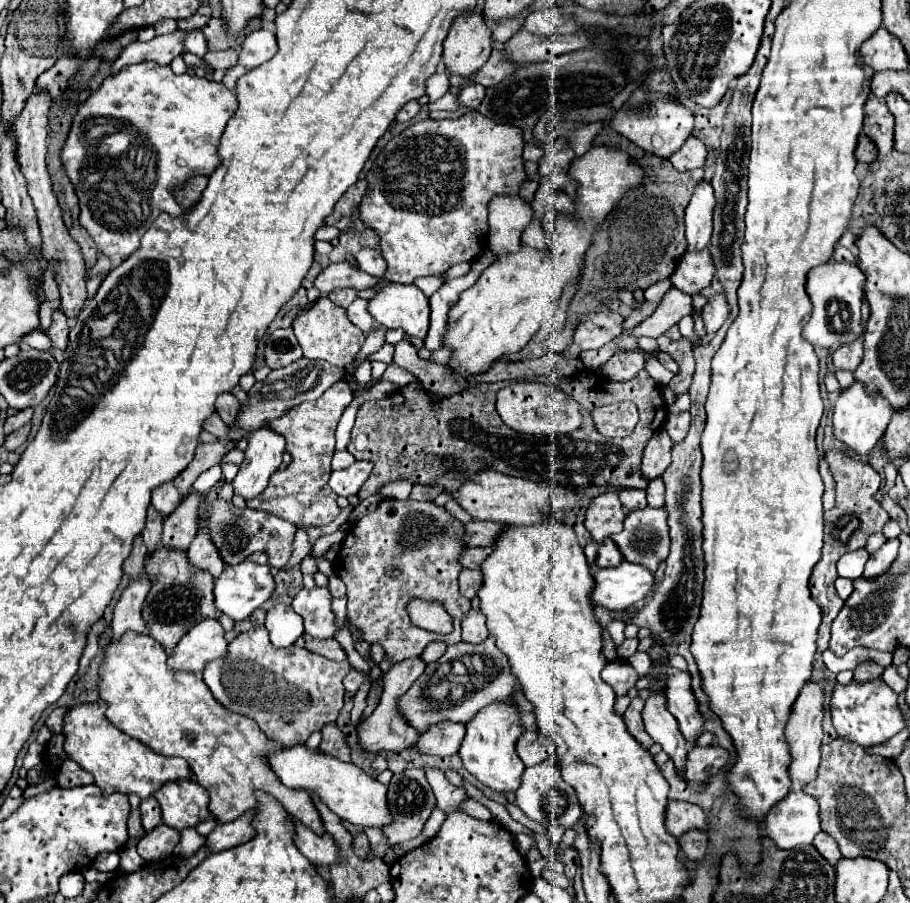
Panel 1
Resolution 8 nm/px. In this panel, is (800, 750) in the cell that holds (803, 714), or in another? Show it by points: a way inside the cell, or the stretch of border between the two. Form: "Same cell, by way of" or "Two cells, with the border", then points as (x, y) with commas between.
Same cell, by way of (801, 732)

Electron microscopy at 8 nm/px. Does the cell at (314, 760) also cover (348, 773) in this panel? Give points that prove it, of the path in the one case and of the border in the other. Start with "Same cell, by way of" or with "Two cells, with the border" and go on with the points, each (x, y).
Same cell, by way of (335, 775)

